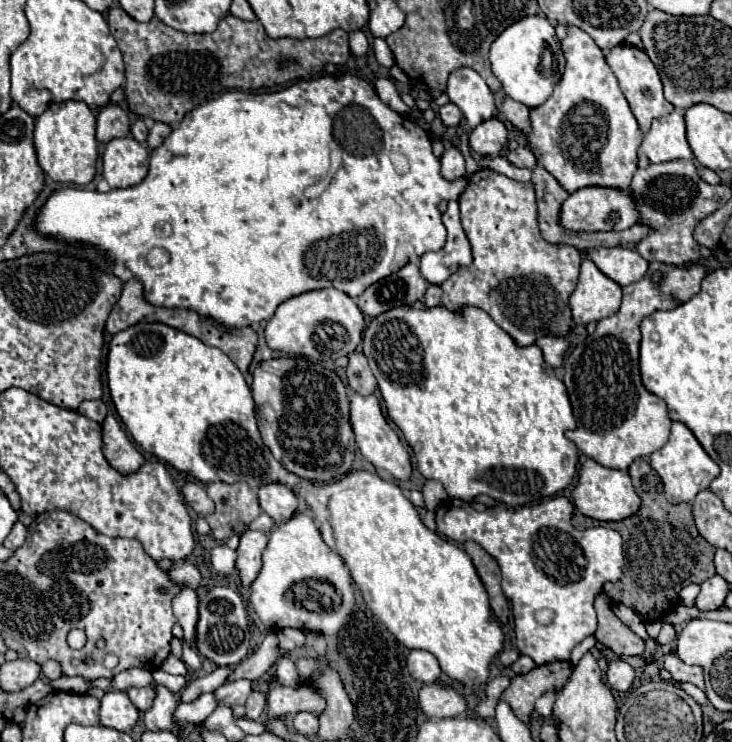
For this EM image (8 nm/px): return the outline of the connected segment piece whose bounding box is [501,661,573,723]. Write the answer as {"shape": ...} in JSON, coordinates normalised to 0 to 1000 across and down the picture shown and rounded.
{"shape":[[[758,891],[747,896],[736,896],[717,910],[701,910],[695,926],[684,934],[684,942],[698,950],[704,964],[712,972],[723,972],[728,958],[728,947],[750,929],[769,929],[783,902],[777,891]]]}

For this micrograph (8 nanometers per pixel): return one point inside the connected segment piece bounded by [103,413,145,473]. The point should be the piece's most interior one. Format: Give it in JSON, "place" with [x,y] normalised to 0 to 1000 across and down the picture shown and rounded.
{"place":[164,609]}

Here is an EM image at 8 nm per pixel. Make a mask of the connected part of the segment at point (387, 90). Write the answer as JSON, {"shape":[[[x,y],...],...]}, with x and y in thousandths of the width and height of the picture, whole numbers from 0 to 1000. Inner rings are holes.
{"shape":[[[516,105],[512,108],[512,123],[531,144],[537,144],[542,152],[548,155],[556,155],[560,150],[559,144],[548,136],[537,109],[531,109],[531,105]]]}

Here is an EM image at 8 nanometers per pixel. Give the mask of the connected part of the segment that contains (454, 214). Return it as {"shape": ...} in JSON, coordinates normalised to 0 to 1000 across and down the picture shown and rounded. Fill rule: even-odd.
{"shape":[[[613,271],[611,284],[605,287],[605,303],[611,306],[608,333],[575,346],[575,371],[594,384],[602,384],[619,365],[643,354],[643,330],[627,298],[624,271]]]}

